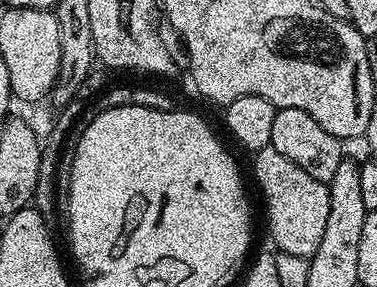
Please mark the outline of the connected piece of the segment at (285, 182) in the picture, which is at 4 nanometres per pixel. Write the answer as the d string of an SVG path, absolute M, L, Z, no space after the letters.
M273 148L258 149L252 154L253 177L265 196L265 217L269 220L269 233L278 250L287 255L311 258L323 243L323 230L331 211L329 186L319 179L311 179L303 167L291 163L287 155L279 155Z

